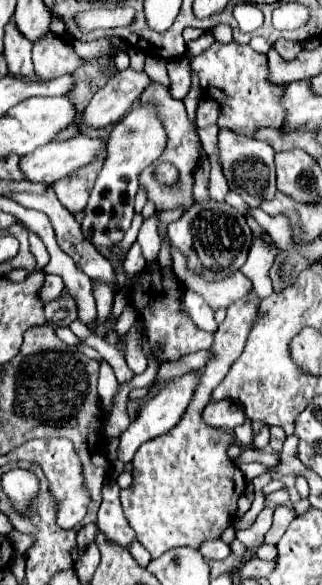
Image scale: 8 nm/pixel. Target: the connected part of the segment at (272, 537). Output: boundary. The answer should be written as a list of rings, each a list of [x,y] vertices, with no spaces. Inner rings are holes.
[[[282,505],[276,507],[276,511],[274,511],[274,523],[272,523],[270,531],[268,531],[266,537],[264,537],[264,543],[276,545],[276,539],[280,539],[280,537],[284,535],[284,531],[286,531],[288,525],[294,521],[294,517],[296,517],[296,511],[294,511],[294,509],[282,507]]]

